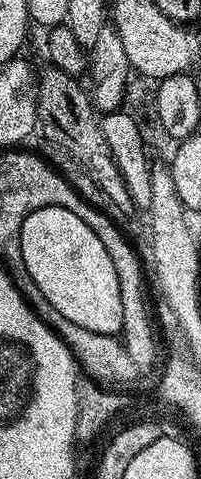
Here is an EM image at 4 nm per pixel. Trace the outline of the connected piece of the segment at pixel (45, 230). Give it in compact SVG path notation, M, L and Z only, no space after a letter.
M38 210L21 226L19 243L23 266L37 284L41 296L45 296L61 315L89 332L115 336L122 331L123 287L119 284L119 273L117 268L113 268L113 263L105 252L105 244L101 244L97 232L93 232L93 228L89 228L89 224L81 220L81 216L68 216L67 210Z

